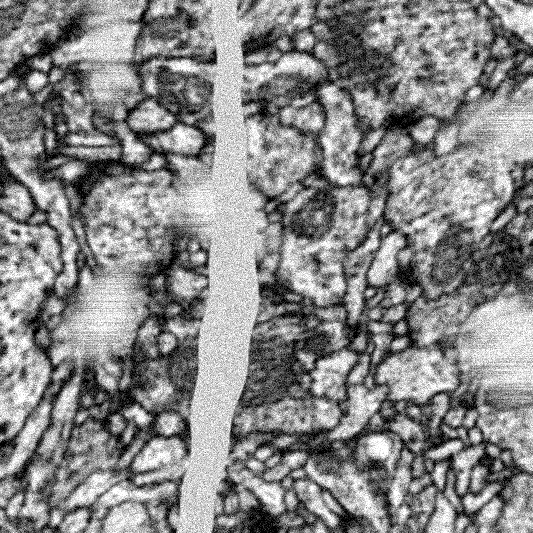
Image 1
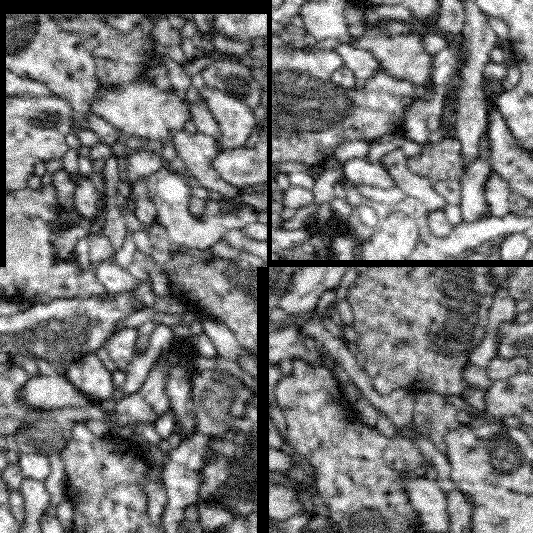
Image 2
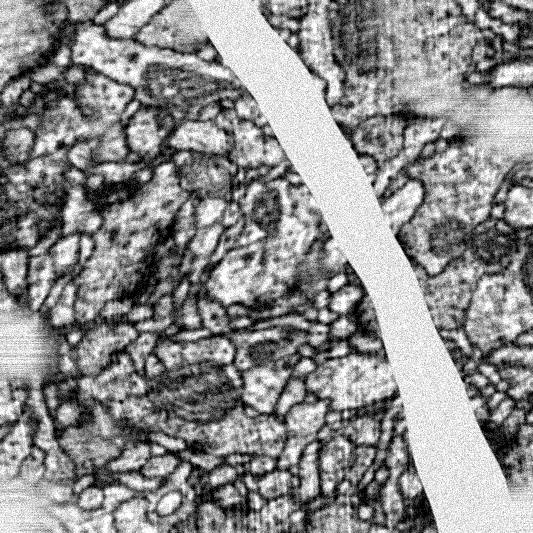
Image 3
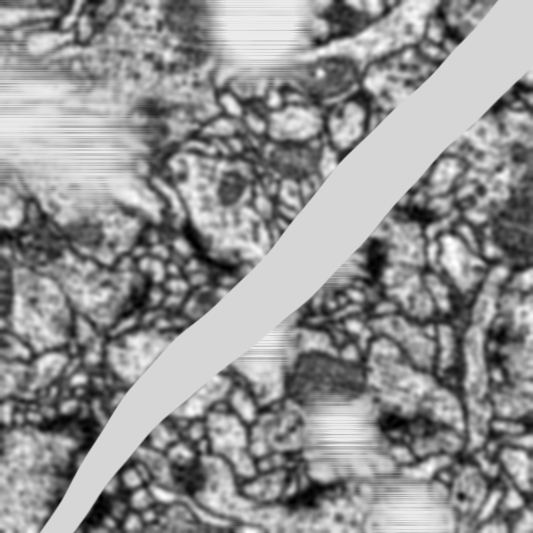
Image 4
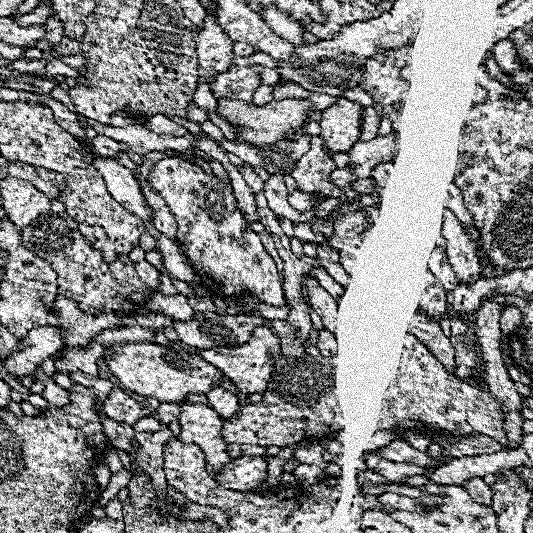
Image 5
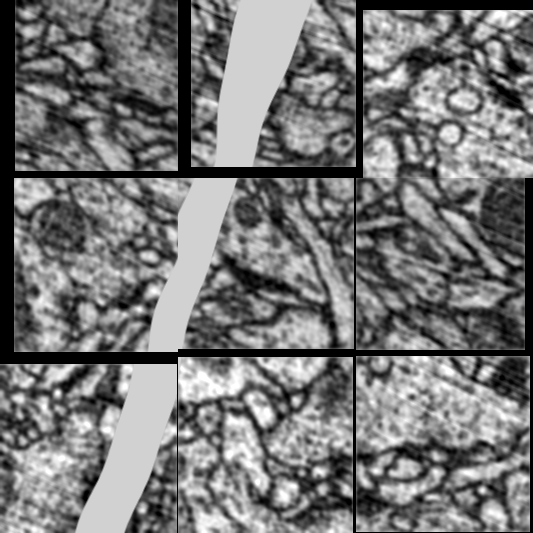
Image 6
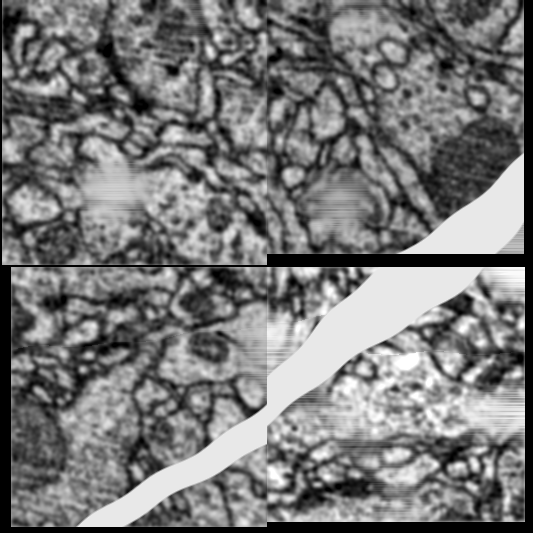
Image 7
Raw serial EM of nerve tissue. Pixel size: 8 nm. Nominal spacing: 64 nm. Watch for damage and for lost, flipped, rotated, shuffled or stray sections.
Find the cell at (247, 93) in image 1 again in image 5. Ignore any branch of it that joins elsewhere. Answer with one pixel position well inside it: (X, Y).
(331, 66)

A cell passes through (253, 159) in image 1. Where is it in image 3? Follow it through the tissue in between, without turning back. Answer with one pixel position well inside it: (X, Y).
(251, 145)

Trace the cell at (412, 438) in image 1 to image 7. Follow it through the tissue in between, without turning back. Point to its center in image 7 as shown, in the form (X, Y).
(149, 392)

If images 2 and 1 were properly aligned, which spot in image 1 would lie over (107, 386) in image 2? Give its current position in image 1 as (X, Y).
(133, 127)

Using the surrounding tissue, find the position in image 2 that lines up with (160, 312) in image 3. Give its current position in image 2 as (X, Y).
(329, 23)

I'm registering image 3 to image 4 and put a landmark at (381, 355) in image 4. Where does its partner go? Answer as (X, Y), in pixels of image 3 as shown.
(123, 366)

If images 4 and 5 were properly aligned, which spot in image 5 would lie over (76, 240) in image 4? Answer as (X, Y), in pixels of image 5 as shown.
(84, 234)

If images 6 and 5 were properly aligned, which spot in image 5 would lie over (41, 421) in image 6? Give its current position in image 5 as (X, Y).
(41, 386)

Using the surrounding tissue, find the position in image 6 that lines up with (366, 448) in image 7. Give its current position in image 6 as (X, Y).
(368, 460)

